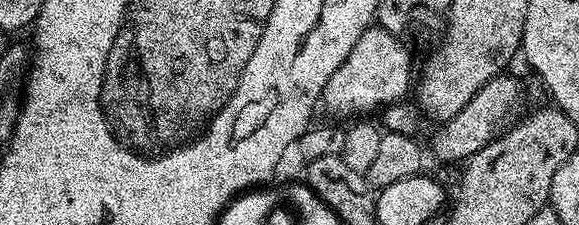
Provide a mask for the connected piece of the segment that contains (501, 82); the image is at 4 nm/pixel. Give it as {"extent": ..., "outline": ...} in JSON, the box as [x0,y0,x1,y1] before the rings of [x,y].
{"extent":[434,73,522,163],"outline":[[[510,73],[497,75],[492,81],[488,81],[488,85],[481,87],[476,97],[472,97],[472,101],[468,101],[468,105],[464,105],[464,109],[456,113],[456,117],[445,120],[441,126],[443,128],[434,137],[435,157],[442,163],[454,163],[457,159],[469,160],[471,155],[487,147],[491,139],[499,134],[503,126],[501,123],[517,109],[521,97],[522,87]]]}

